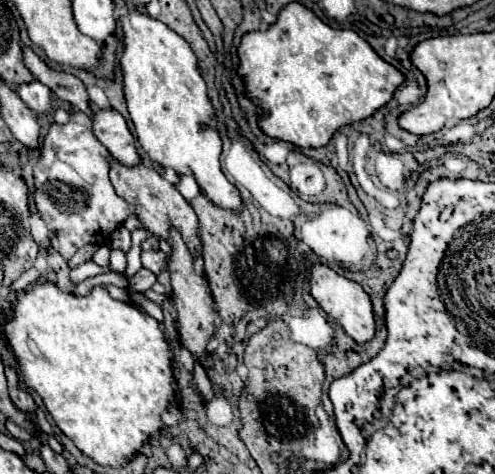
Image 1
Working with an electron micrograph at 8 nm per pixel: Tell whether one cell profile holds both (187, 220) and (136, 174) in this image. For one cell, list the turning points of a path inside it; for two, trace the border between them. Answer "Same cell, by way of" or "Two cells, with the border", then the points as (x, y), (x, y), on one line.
Same cell, by way of (190, 217), (180, 213)

